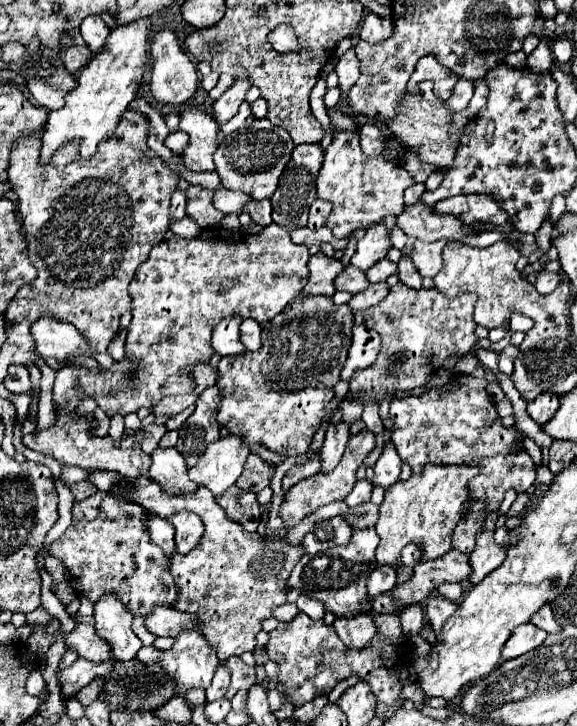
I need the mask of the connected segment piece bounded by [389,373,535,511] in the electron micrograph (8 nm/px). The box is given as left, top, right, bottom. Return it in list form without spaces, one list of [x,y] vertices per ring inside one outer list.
[[[453,375],[449,383],[437,389],[429,389],[417,397],[395,399],[389,409],[393,421],[391,441],[413,473],[419,473],[427,463],[457,463],[457,465],[481,465],[481,473],[471,481],[471,505],[477,499],[487,503],[489,511],[495,511],[509,489],[527,491],[535,481],[535,463],[527,451],[515,455],[509,453],[513,441],[523,441],[523,435],[501,425],[495,401],[485,391],[487,381],[471,375]]]

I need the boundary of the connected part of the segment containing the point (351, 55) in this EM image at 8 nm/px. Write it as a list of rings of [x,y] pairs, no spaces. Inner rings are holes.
[[[349,47],[343,53],[343,57],[339,59],[335,71],[339,75],[339,87],[343,91],[349,91],[355,85],[355,81],[359,79],[359,59],[355,57],[355,49],[353,47]]]

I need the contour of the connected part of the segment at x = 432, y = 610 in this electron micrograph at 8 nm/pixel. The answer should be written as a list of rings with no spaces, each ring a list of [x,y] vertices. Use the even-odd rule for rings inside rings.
[[[431,595],[427,599],[427,619],[429,619],[429,623],[431,623],[431,627],[433,627],[436,636],[439,635],[443,623],[455,613],[457,607],[459,607],[457,603],[451,603],[451,601],[443,599],[443,597]]]

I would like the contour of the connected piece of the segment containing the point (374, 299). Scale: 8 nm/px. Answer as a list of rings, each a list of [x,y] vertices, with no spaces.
[[[375,283],[375,285],[369,285],[365,291],[357,293],[351,297],[349,301],[349,307],[353,311],[363,311],[371,305],[377,305],[383,301],[383,297],[387,297],[387,291],[389,291],[389,285],[387,283]]]

